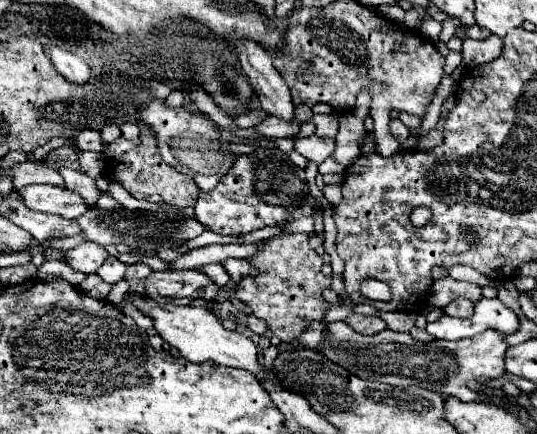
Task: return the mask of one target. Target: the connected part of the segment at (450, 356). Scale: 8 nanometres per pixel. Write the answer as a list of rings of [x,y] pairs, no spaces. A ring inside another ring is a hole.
[[[344,321],[328,323],[330,341],[322,345],[320,353],[324,353],[330,361],[346,367],[352,375],[358,375],[368,381],[380,381],[394,387],[410,387],[418,385],[440,395],[452,395],[462,401],[478,401],[486,399],[486,395],[468,389],[472,381],[490,381],[502,377],[506,373],[506,335],[500,331],[484,331],[472,339],[460,341],[430,341],[422,343],[412,339],[408,333],[394,333],[384,329],[376,335],[360,335],[350,329]]]

